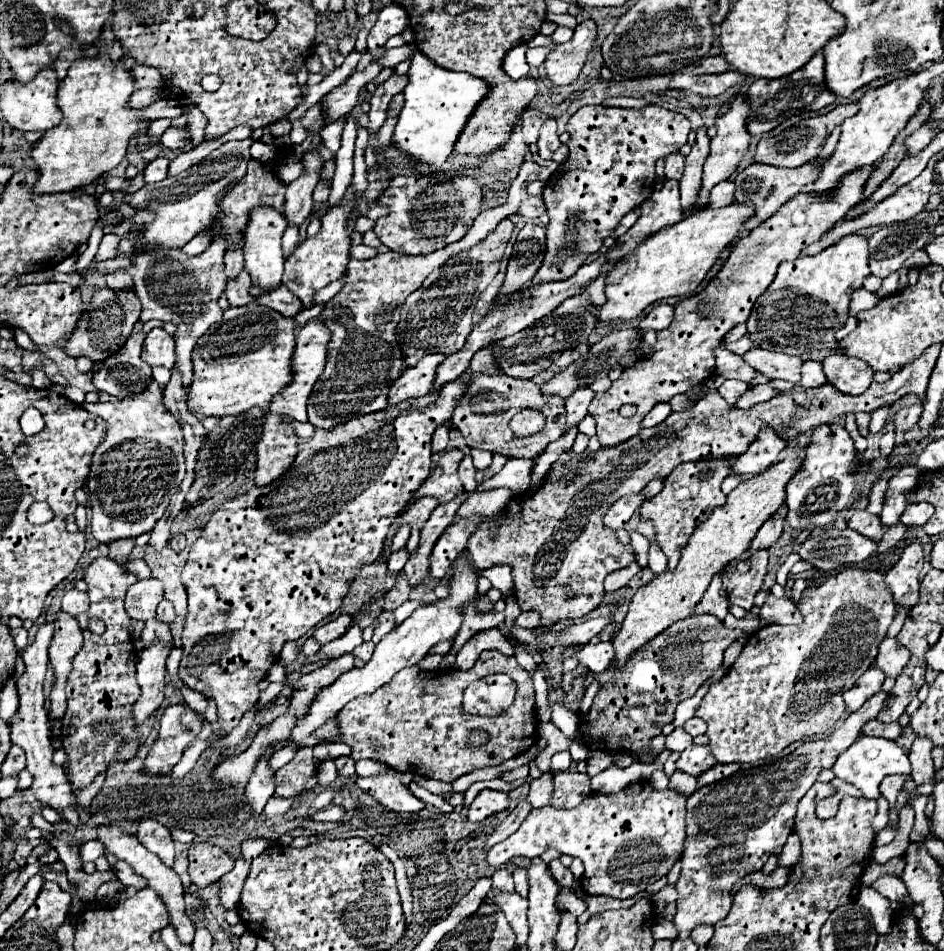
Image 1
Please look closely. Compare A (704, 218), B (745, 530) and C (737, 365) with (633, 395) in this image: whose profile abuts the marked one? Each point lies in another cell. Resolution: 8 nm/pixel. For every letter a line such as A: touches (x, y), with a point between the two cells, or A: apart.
A: touches (740, 238)
B: apart
C: touches (715, 358)

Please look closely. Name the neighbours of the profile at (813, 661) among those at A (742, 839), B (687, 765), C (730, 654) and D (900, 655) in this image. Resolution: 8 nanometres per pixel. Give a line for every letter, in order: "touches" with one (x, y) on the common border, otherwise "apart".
A: touches (818, 737)
B: touches (712, 753)
C: touches (737, 657)
D: touches (877, 650)

